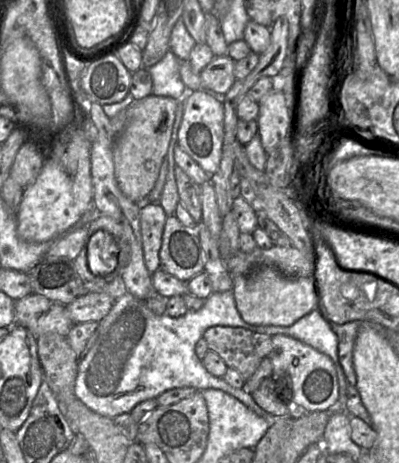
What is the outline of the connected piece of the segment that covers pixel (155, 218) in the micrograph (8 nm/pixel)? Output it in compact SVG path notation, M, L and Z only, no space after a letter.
M146 199L145 201L139 201L138 203L142 205L140 211L140 229L142 235L144 262L149 273L153 274L155 271L160 269L159 251L165 221L168 215L159 202L150 202L148 199Z

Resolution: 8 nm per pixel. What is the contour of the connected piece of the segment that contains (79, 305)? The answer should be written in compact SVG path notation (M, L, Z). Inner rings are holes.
M90 292L75 298L65 305L73 324L100 322L111 310L115 299L106 293Z

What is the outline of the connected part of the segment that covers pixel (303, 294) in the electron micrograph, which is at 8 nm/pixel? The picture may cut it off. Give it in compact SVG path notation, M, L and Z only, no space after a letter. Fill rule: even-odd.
M261 266L240 276L233 276L237 310L252 325L290 326L312 310L320 310L320 287L314 271L310 276L289 278L275 267Z

